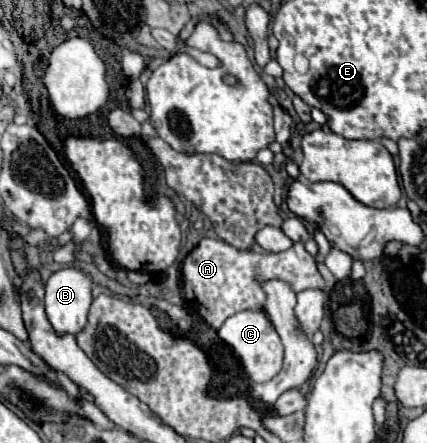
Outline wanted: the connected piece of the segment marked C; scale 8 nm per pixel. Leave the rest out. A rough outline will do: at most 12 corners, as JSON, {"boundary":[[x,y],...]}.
{"boundary":[[263,309],[231,315],[221,339],[253,383],[283,365],[283,343]]}

